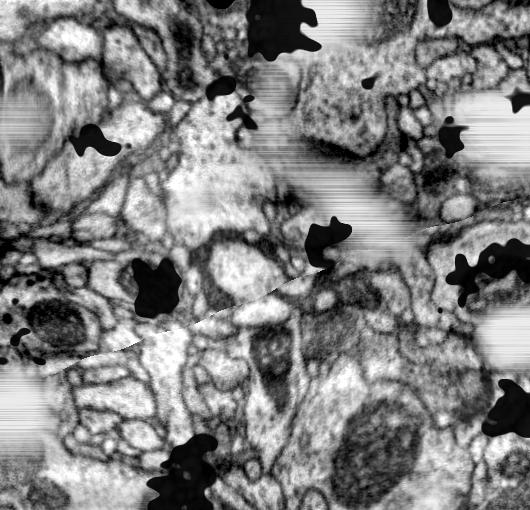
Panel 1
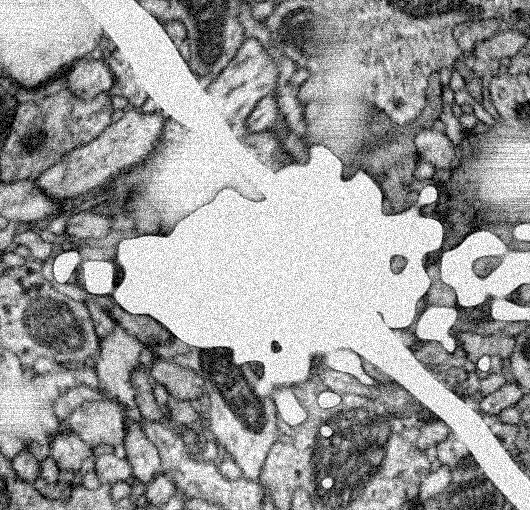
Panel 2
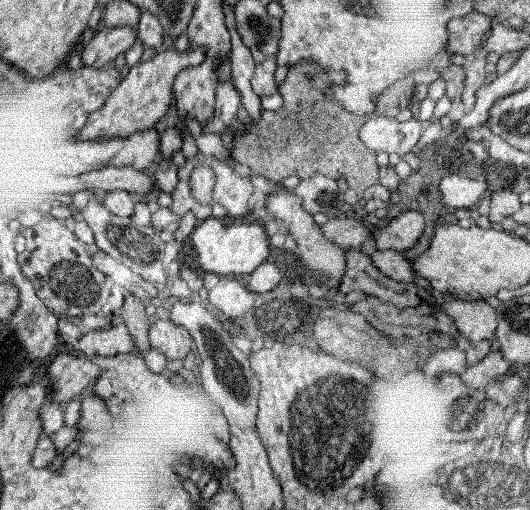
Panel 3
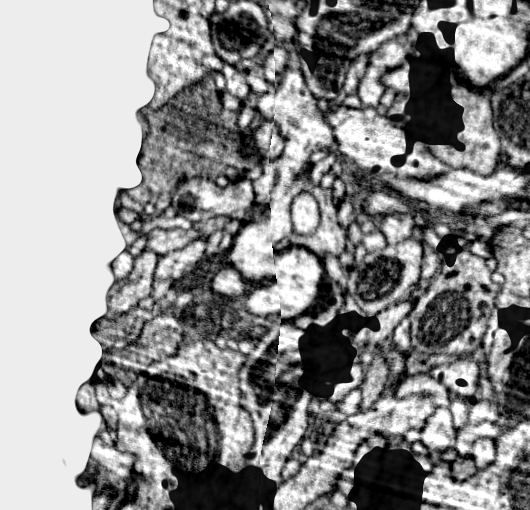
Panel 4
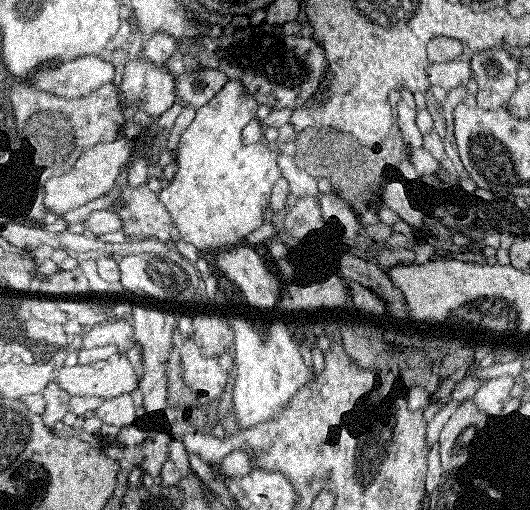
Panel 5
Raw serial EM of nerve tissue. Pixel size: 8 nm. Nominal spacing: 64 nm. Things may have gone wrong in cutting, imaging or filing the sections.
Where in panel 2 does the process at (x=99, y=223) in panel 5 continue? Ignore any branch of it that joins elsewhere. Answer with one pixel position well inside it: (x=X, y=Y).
(x=84, y=224)

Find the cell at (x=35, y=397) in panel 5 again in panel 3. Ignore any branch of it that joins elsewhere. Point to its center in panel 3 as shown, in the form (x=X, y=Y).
(x=44, y=455)

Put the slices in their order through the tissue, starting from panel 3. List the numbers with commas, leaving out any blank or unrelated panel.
3, 4, 2, 1, 5

